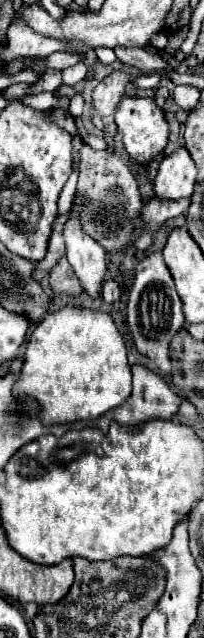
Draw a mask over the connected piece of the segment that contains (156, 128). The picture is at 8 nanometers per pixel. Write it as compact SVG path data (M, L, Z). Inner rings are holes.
M123 97L117 113L115 113L115 123L119 133L123 135L123 145L125 151L137 159L139 163L151 161L157 153L163 153L167 137L169 137L169 125L165 117L161 115L161 107L155 103L153 97Z

